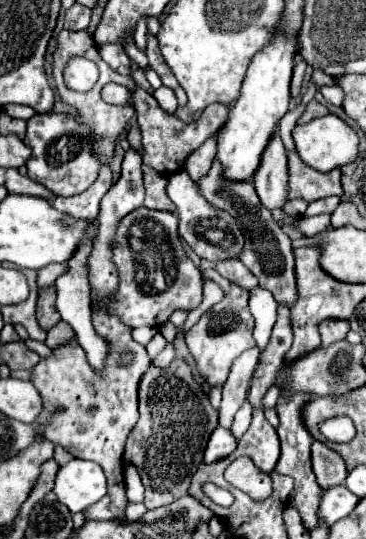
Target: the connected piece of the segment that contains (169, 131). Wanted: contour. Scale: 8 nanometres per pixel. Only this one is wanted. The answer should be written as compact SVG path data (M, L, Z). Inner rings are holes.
M104 85L102 89L102 99L110 105L130 105L136 109L138 115L138 125L142 131L142 145L144 145L144 165L156 169L162 175L172 175L184 169L184 163L188 159L188 155L192 151L196 151L208 137L216 135L216 131L222 127L222 123L228 117L228 105L224 103L212 103L208 105L200 119L192 121L192 123L182 123L178 121L174 115L168 115L166 111L160 109L158 101L140 85L136 85L134 91L130 91L128 87L122 85Z

